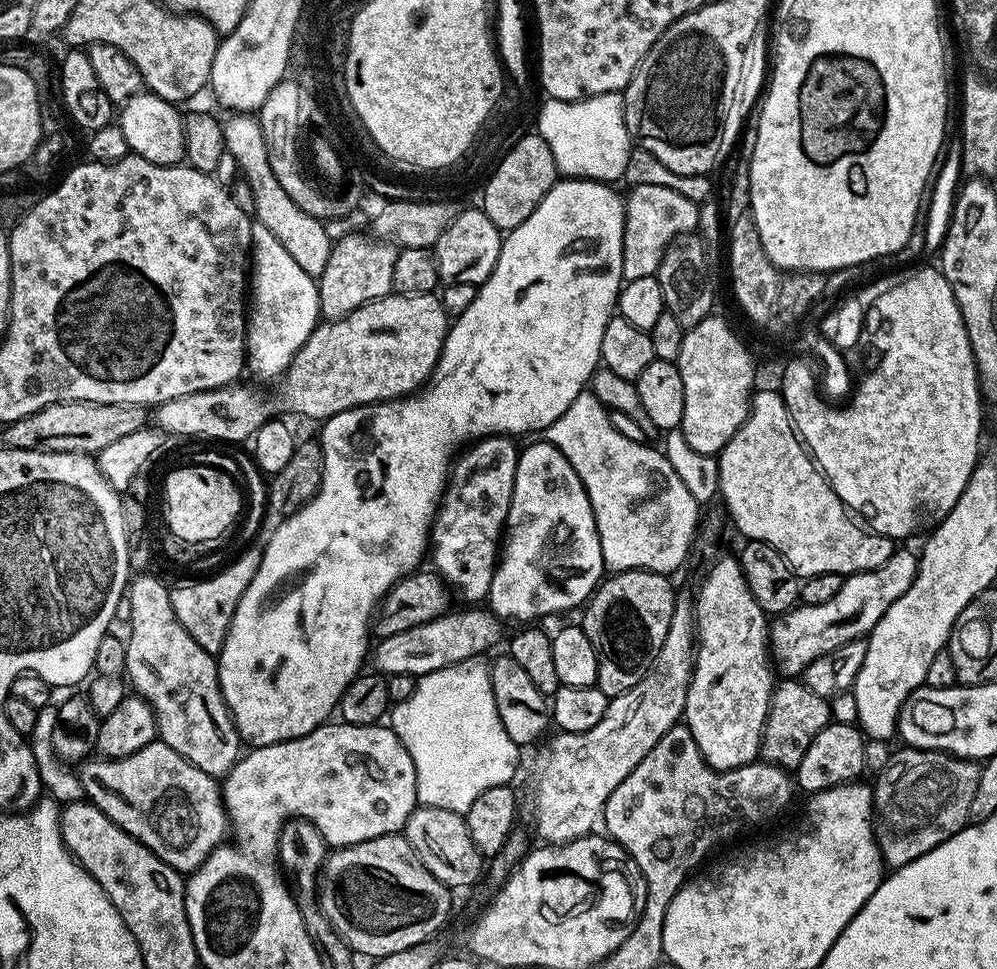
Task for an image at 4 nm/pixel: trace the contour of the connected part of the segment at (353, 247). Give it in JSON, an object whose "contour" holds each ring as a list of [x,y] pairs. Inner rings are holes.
{"contour":[[[352,232],[335,241],[330,262],[326,262],[326,270],[322,270],[318,277],[320,315],[324,320],[342,318],[358,310],[358,306],[369,304],[371,300],[377,300],[392,292],[397,245],[368,236]]]}

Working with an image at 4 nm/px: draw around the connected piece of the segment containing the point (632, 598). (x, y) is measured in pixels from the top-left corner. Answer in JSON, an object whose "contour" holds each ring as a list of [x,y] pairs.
{"contour":[[[643,568],[609,575],[592,593],[583,609],[585,612],[582,627],[586,638],[590,638],[598,654],[598,678],[595,687],[600,688],[602,694],[609,698],[620,696],[633,688],[651,670],[652,664],[656,661],[658,650],[666,638],[666,630],[670,630],[670,618],[676,605],[677,593],[672,592],[672,584],[668,580],[671,579],[665,573],[645,572]]]}

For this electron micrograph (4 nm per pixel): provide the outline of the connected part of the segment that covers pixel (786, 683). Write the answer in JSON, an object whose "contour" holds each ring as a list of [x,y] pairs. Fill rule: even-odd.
{"contour":[[[781,679],[772,690],[772,701],[760,739],[759,759],[765,764],[794,770],[802,762],[806,750],[810,750],[810,742],[814,742],[816,735],[831,720],[832,710],[825,697],[814,694],[814,690],[807,688],[799,679]]]}

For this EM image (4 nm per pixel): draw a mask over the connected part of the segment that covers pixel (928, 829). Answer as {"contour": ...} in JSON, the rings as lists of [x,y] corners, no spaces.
{"contour":[[[907,746],[901,747],[901,749],[901,752],[893,751],[889,755],[888,765],[875,777],[876,784],[874,783],[874,816],[876,819],[874,831],[876,834],[876,843],[880,845],[880,855],[884,857],[885,865],[892,870],[901,868],[918,858],[922,858],[922,854],[934,850],[934,846],[946,842],[955,832],[960,832],[965,828],[970,820],[970,802],[974,802],[974,793],[978,791],[978,778],[980,777],[981,769],[981,765],[975,760],[964,760],[962,757],[951,756],[946,752]]]}

